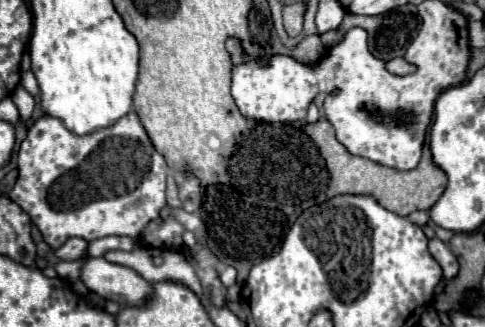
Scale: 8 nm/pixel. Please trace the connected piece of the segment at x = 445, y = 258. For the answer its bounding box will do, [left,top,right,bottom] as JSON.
[428,237,458,279]

